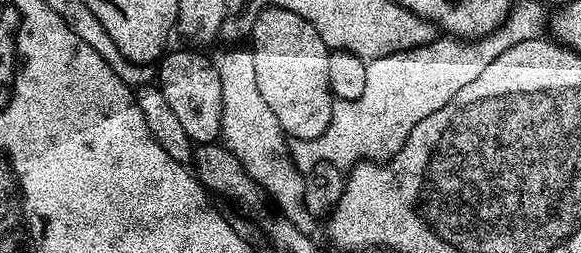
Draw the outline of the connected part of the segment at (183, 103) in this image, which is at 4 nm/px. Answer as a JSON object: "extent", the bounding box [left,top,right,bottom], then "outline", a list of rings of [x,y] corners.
{"extent":[157,49,223,143],"outline":[[[198,49],[175,50],[164,53],[157,66],[157,85],[163,91],[169,108],[173,108],[177,120],[181,123],[181,128],[185,128],[185,136],[189,136],[192,143],[214,143],[220,137],[222,128],[222,104],[223,104],[223,85],[219,75],[219,67],[214,61],[211,62],[203,54],[198,54]]]}

